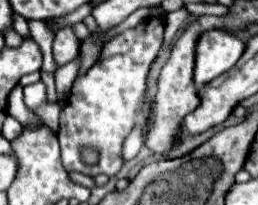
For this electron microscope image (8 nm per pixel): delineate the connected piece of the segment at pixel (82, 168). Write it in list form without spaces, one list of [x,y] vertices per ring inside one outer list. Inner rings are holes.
[[[148,18],[136,28],[116,34],[102,50],[100,60],[82,76],[74,80],[68,106],[60,114],[60,152],[68,172],[80,172],[86,176],[108,174],[114,176],[122,168],[122,140],[132,132],[136,122],[144,120],[142,102],[146,100],[148,72],[164,44],[164,20]],[[84,148],[96,148],[100,160],[96,166],[82,164],[80,152]]]

